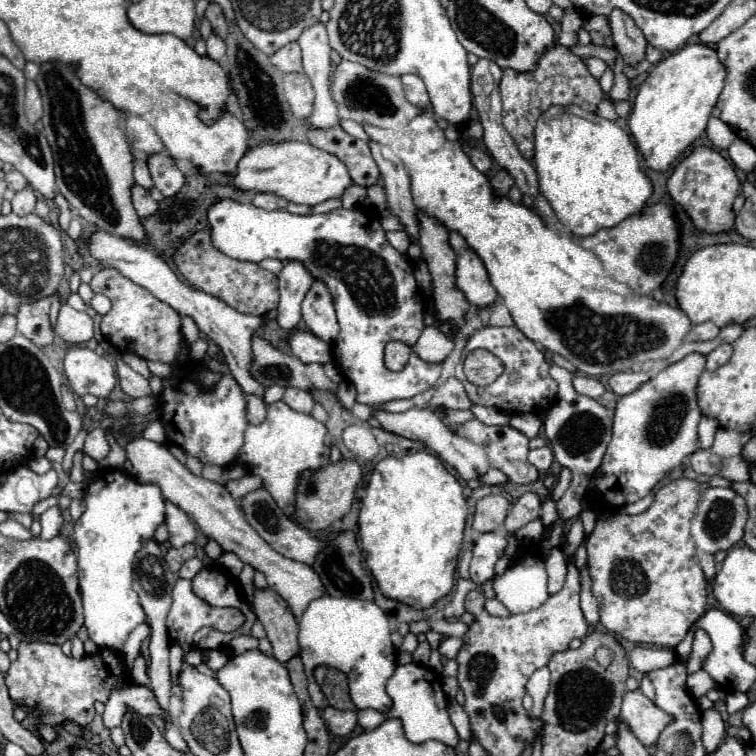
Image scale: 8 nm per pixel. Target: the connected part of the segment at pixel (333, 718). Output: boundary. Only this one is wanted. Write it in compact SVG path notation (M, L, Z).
M327 706L323 710L323 720L329 726L329 730L337 736L347 736L353 732L355 724L357 724L357 714L355 712L341 712L337 708Z

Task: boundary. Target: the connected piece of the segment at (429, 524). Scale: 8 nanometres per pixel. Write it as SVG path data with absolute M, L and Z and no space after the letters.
M413 452L405 458L383 458L371 473L360 505L357 535L366 568L381 594L415 610L431 608L437 600L447 596L455 584L457 556L467 520L467 502L461 484L451 472L447 472L441 460L429 452Z

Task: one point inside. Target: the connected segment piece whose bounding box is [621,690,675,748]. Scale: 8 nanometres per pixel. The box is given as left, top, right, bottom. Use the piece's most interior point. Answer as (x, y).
(646, 721)

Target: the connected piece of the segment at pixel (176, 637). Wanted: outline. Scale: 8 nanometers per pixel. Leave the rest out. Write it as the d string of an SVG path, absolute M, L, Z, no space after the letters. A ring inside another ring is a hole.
M179 578L173 588L173 606L167 616L167 630L171 644L177 644L187 654L193 648L193 634L211 624L231 624L231 618L239 618L243 624L243 614L237 608L213 608L201 600L191 580Z

